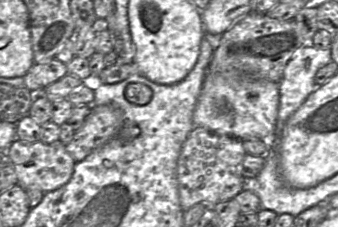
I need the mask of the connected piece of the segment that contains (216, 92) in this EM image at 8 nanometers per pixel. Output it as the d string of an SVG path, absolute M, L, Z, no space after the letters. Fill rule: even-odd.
M208 71L193 113L195 127L234 136L242 141L270 139L276 129L279 110L279 83L265 79L225 78Z

